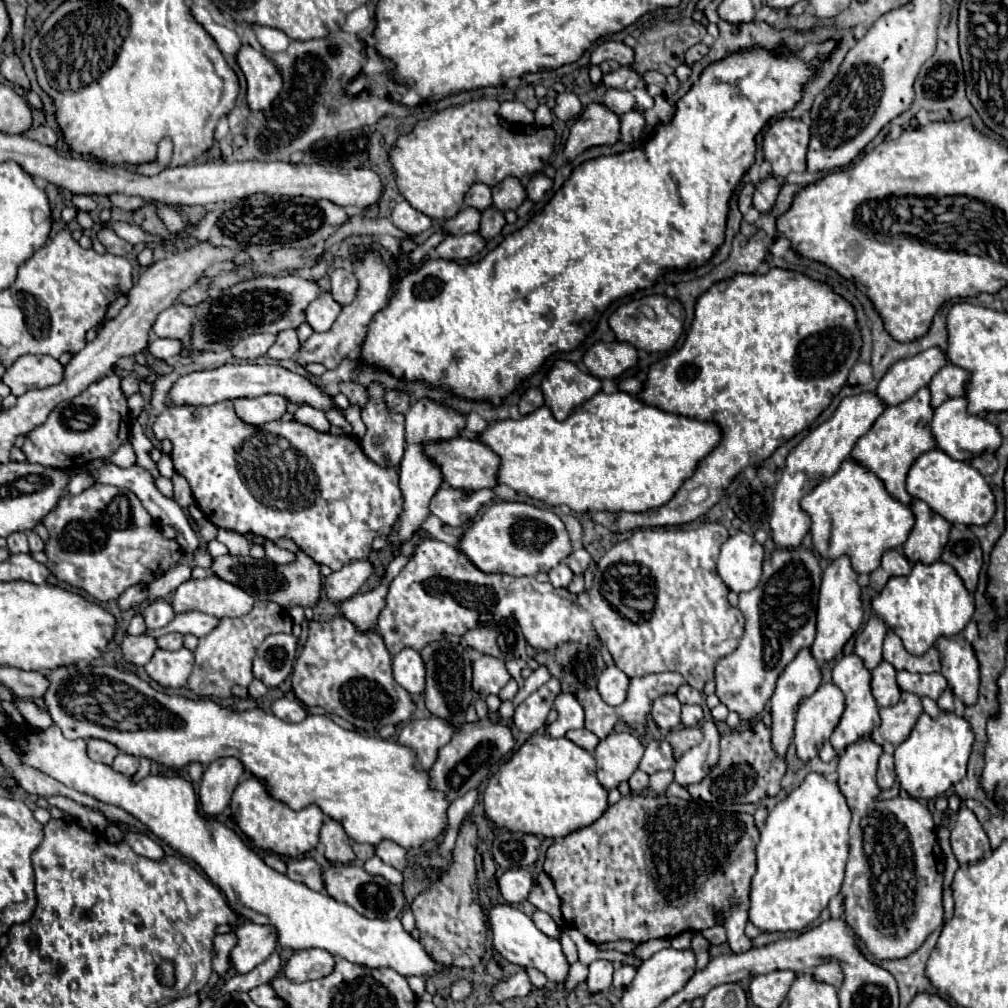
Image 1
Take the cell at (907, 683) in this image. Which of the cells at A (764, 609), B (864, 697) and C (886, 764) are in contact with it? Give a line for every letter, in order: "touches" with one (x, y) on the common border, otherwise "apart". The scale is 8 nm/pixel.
A: apart
B: apart
C: apart

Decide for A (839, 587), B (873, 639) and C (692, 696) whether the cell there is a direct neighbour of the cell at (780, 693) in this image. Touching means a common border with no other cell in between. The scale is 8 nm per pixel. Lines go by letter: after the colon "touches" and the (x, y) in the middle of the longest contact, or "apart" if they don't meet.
A: touches (813, 656)
B: apart
C: apart

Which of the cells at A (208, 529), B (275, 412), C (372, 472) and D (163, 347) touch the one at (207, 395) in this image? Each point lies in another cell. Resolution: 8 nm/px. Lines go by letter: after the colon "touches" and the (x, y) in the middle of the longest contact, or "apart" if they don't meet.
A: apart
B: touches (262, 395)
C: touches (199, 405)
D: apart

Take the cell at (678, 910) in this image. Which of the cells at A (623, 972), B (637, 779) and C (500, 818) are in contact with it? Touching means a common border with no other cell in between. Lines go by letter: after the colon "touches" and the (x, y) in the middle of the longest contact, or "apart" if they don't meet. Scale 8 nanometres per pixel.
A: apart
B: touches (639, 794)
C: touches (585, 826)

